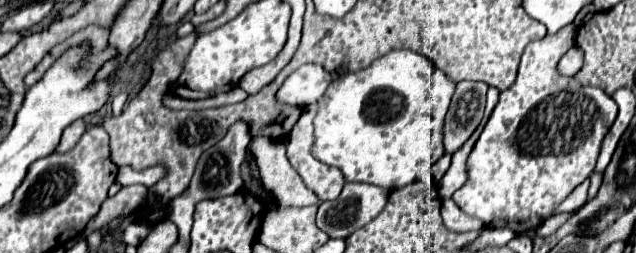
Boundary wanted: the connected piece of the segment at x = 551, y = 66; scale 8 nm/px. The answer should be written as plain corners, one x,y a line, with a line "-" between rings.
566,25
554,35
526,45
514,85
500,93
500,99
468,157
468,181
452,199
468,215
478,217
486,227
508,227
516,235
536,229
554,207
558,207
594,171
600,141
616,119
616,103
598,87
580,85
558,73
558,61
574,45
576,25

